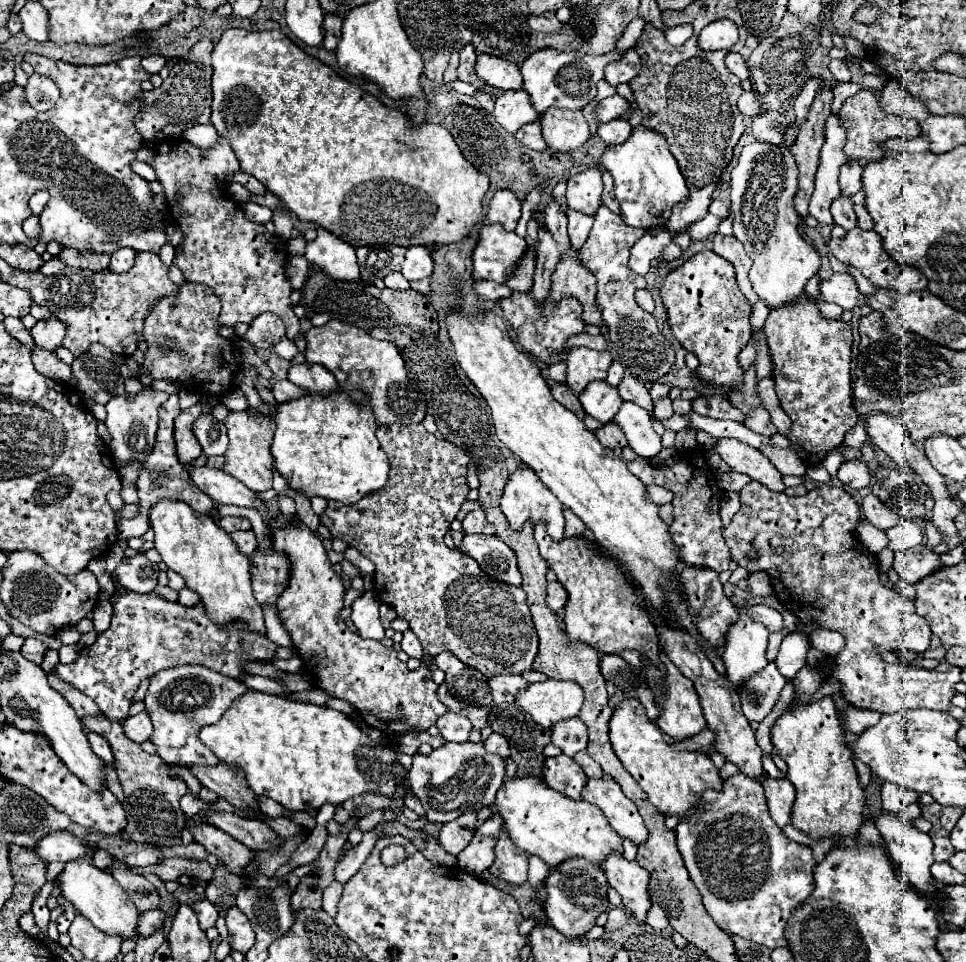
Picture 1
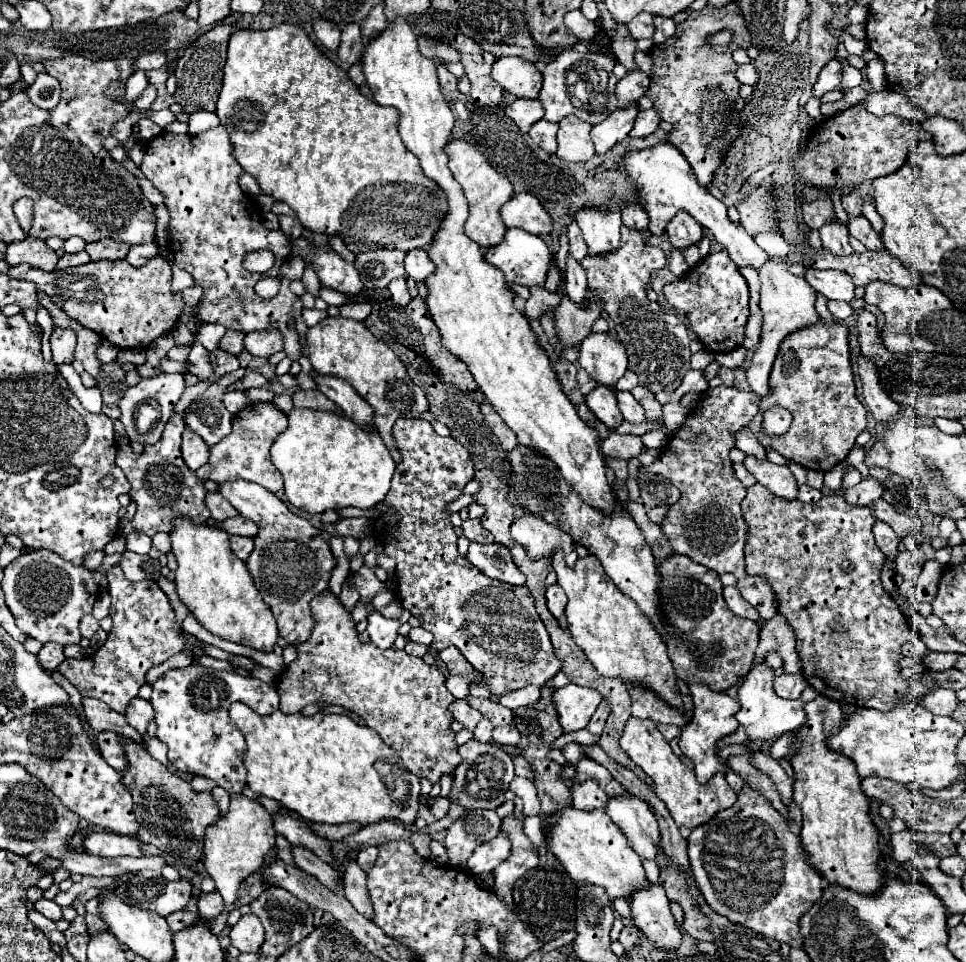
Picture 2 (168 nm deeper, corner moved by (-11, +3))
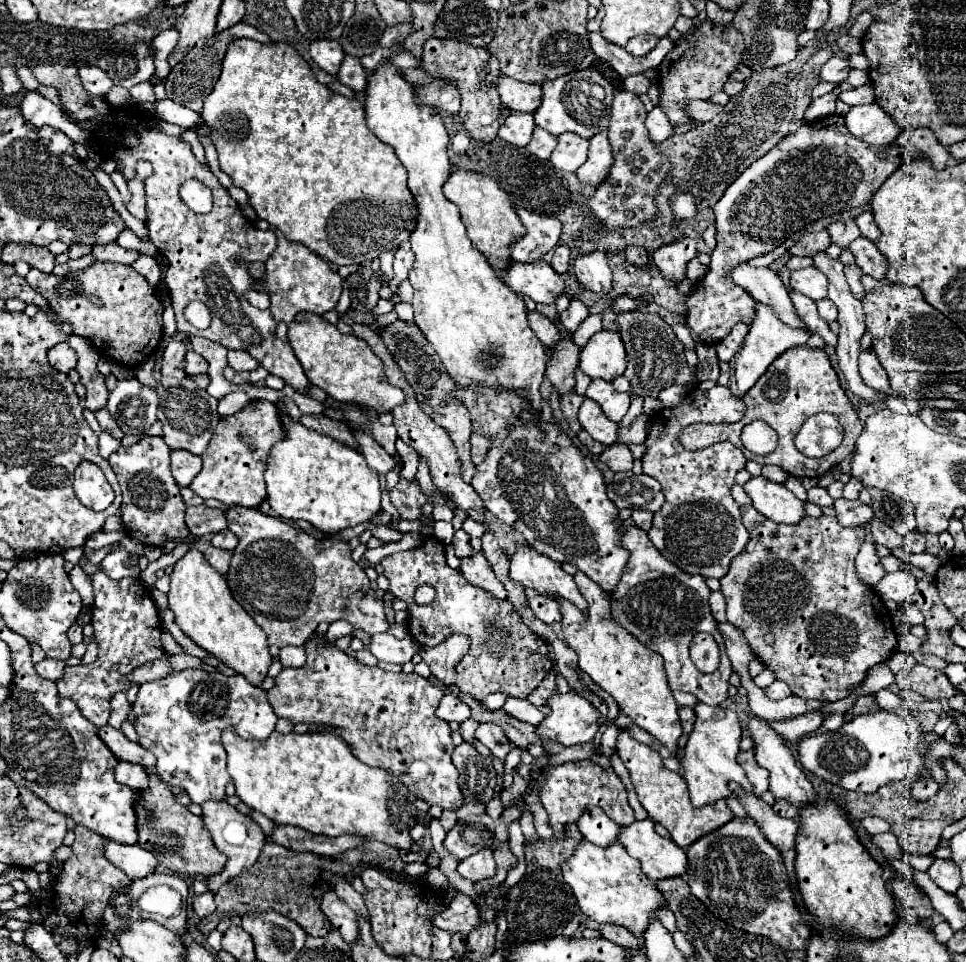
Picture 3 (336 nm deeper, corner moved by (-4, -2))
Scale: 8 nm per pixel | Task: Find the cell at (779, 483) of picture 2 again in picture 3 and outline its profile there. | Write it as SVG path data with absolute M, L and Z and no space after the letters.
M758 475L744 485L744 491L750 495L752 505L776 523L798 523L804 517L804 503L782 483Z

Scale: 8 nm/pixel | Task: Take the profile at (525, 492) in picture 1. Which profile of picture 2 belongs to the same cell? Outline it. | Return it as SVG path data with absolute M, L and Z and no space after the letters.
M523 514L523 518L511 524L511 536L517 544L521 544L527 550L529 560L551 558L557 552L557 548L561 548L569 568L573 568L577 562L575 544L571 542L571 538L567 538L563 530L555 530L553 526L547 526L543 518Z

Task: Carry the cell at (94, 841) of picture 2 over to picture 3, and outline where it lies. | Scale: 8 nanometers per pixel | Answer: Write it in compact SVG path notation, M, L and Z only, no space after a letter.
M106 841L104 855L110 859L112 865L120 867L130 879L142 879L154 873L154 867L158 865L156 857L140 845L122 845Z

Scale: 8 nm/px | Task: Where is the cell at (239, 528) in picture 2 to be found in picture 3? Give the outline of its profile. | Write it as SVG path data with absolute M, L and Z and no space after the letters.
M224 529L212 537L212 545L220 547L220 549L234 549L236 543L238 543L236 535L232 535L232 531L228 531L228 529Z

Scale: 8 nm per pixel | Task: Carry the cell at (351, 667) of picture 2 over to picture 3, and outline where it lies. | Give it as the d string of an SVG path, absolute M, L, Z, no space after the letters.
M314 633L306 647L306 663L300 669L282 669L274 677L274 687L268 691L268 703L272 705L278 717L284 717L292 723L316 723L332 725L346 733L338 733L346 743L350 743L354 755L370 765L386 769L402 779L402 783L416 797L424 799L428 805L440 805L442 809L456 809L464 803L458 787L458 771L450 759L454 743L450 725L444 719L436 717L436 707L444 695L442 689L432 685L428 679L418 673L388 673L380 667L368 667L356 657L346 655L326 635Z

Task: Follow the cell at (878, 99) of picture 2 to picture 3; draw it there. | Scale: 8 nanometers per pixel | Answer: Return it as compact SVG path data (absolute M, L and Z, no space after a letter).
M878 103L856 105L846 113L844 119L850 133L870 145L894 143L900 135L900 127L892 123L892 117L888 117L888 113Z

